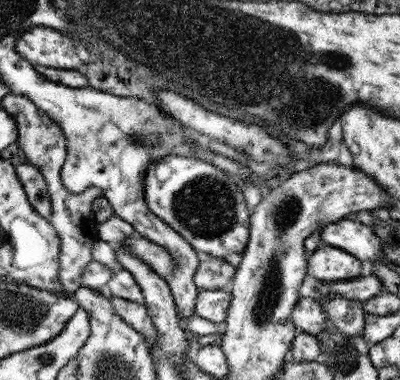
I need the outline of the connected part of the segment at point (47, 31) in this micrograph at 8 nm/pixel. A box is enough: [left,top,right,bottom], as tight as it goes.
[16,25,81,70]

